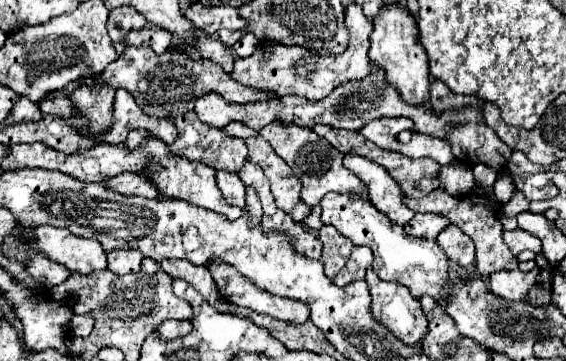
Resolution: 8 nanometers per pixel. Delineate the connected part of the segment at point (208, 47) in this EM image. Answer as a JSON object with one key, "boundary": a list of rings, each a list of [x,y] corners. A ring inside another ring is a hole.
{"boundary":[[[198,35],[198,41],[196,41],[196,47],[198,51],[202,53],[204,59],[210,59],[210,61],[216,61],[218,65],[224,67],[224,71],[230,75],[232,73],[232,63],[234,63],[234,55],[230,53],[228,47],[222,45],[222,41],[218,39],[210,39],[206,35]]]}

